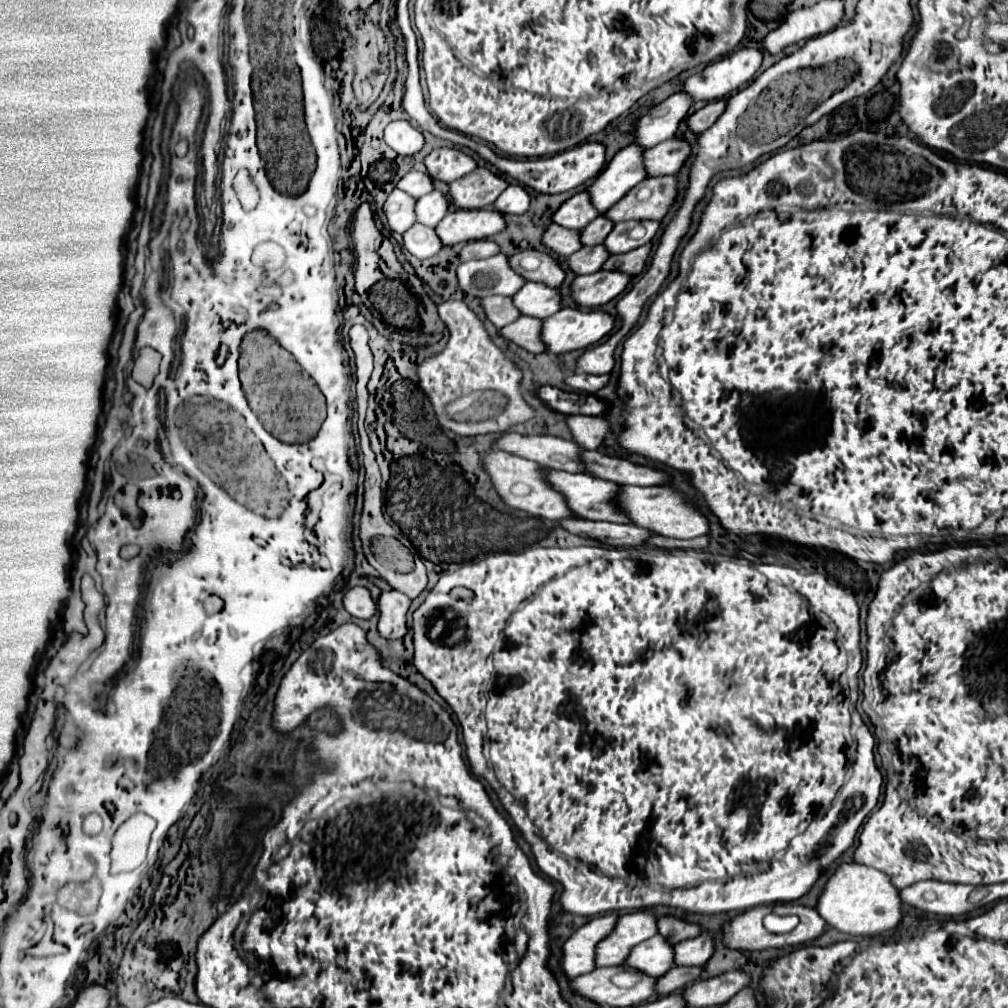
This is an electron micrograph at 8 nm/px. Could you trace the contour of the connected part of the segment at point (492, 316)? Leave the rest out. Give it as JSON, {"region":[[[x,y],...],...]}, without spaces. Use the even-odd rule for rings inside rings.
{"region":[[[490,296],[484,298],[484,312],[496,328],[504,328],[520,318],[520,310],[514,306],[510,296]]]}

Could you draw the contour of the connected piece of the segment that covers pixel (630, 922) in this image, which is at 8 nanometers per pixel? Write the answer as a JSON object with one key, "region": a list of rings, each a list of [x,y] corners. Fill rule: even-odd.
{"region":[[[648,910],[620,916],[616,928],[598,944],[598,966],[616,966],[626,960],[630,950],[658,934],[658,918]]]}

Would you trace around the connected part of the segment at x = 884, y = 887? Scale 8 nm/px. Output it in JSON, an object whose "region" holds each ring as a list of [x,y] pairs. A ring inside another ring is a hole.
{"region":[[[842,864],[826,882],[816,906],[818,914],[836,930],[850,936],[876,936],[896,928],[902,922],[902,900],[890,878],[862,864]]]}

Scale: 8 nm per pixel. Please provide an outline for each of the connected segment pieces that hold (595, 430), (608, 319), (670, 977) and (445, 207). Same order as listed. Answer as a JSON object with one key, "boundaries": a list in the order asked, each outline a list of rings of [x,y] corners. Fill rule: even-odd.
{"boundaries":[[[[568,416],[568,428],[574,440],[588,450],[600,448],[604,438],[612,434],[608,420],[598,416]]],[[[562,308],[544,320],[542,338],[548,354],[566,354],[600,342],[614,326],[616,316],[600,308]]],[[[674,966],[658,980],[656,990],[658,990],[658,994],[664,994],[664,996],[668,996],[670,992],[680,992],[680,990],[686,988],[686,984],[698,980],[702,970],[704,970],[704,966],[700,966],[700,968],[694,968],[694,966],[692,968]]],[[[434,190],[418,198],[418,204],[416,204],[418,222],[432,228],[438,226],[438,222],[448,214],[448,210],[450,210],[450,200],[440,190]]]]}

